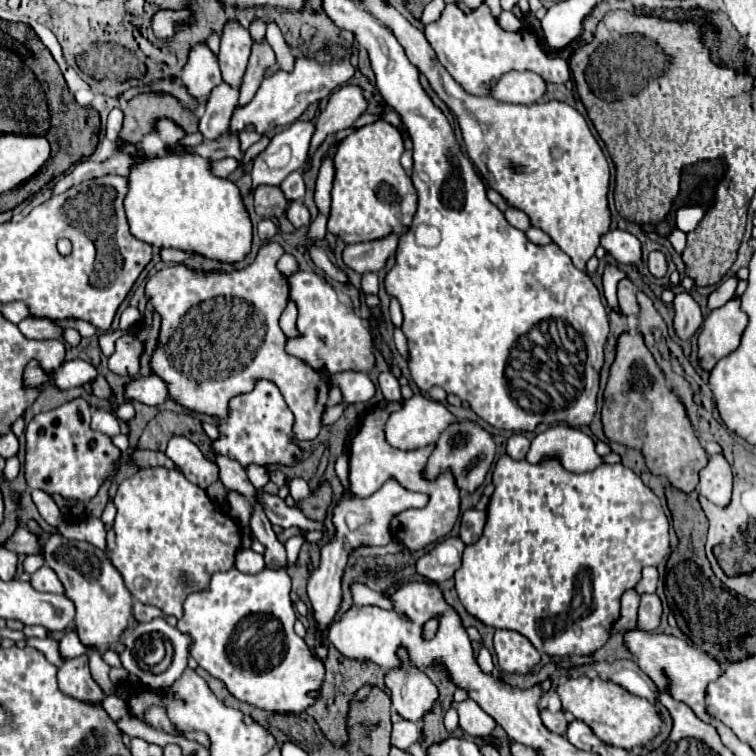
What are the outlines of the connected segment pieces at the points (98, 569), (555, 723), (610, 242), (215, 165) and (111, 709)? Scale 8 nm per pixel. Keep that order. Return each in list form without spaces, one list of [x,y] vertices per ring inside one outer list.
[[[16,528],[6,546],[24,556],[40,554],[40,550],[44,550],[44,562],[58,574],[60,582],[66,588],[66,596],[76,606],[76,632],[80,640],[100,652],[106,650],[110,644],[116,644],[116,652],[120,652],[122,634],[128,628],[128,618],[132,610],[132,594],[124,586],[120,572],[112,566],[110,558],[102,550],[94,548],[88,542],[66,540],[60,534],[50,534],[44,546],[40,546],[38,536],[28,528]]]
[[[542,710],[542,712],[540,712],[540,716],[542,716],[542,722],[544,722],[544,726],[546,726],[550,732],[564,736],[564,732],[566,732],[566,726],[568,726],[568,720],[566,720],[564,712],[552,714],[550,710]]]
[[[608,230],[606,234],[602,234],[600,238],[602,248],[606,248],[606,252],[620,264],[640,264],[640,242],[636,236],[632,236],[626,230]]]
[[[224,158],[224,160],[212,162],[212,174],[214,176],[228,178],[234,170],[238,170],[238,160],[234,160],[234,158]]]
[[[108,696],[104,702],[102,702],[102,708],[108,712],[108,716],[112,720],[120,720],[122,714],[128,714],[128,706],[124,706],[124,700],[120,700],[118,696]]]

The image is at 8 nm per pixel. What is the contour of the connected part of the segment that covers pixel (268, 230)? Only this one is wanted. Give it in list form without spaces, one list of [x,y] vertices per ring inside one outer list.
[[[264,218],[264,220],[258,222],[258,236],[260,236],[260,240],[272,240],[274,234],[276,234],[276,224],[272,220]]]

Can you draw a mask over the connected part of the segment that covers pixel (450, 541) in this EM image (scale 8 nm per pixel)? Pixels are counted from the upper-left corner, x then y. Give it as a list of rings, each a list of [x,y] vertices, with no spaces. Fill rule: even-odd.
[[[444,538],[416,562],[418,574],[434,582],[452,578],[454,572],[460,568],[464,548],[466,544],[460,538]]]

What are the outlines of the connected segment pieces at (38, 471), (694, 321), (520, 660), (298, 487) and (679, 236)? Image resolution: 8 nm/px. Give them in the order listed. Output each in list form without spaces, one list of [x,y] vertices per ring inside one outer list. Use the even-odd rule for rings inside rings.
[[[84,398],[66,402],[54,410],[36,414],[26,426],[26,482],[30,490],[46,490],[88,502],[96,496],[100,484],[112,474],[120,450],[106,434],[90,428],[90,406]]]
[[[680,292],[674,298],[674,308],[676,308],[676,316],[674,316],[674,328],[678,338],[686,340],[690,338],[702,324],[702,312],[700,306],[694,302],[694,298],[688,292]]]
[[[496,630],[494,654],[504,672],[530,672],[540,662],[540,654],[530,640],[514,630]]]
[[[294,478],[294,480],[290,480],[288,488],[290,488],[290,496],[294,498],[294,502],[300,502],[300,500],[304,500],[304,498],[310,496],[308,482],[304,482],[302,478]]]
[[[678,228],[670,232],[668,240],[670,240],[670,244],[674,246],[674,250],[676,250],[676,252],[682,252],[682,250],[684,250],[684,246],[686,246],[686,234],[684,234],[682,230],[678,230]]]

